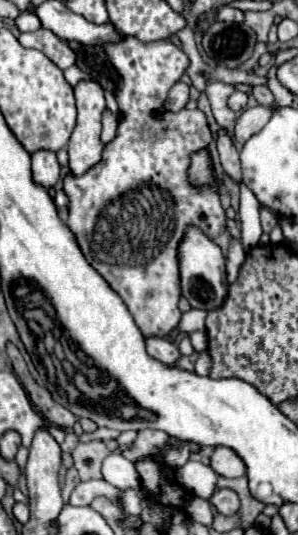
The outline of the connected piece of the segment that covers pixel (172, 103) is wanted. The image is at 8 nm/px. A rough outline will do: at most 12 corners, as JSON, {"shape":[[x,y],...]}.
{"shape":[[183,82],[171,88],[161,112],[179,112],[189,100]]}

